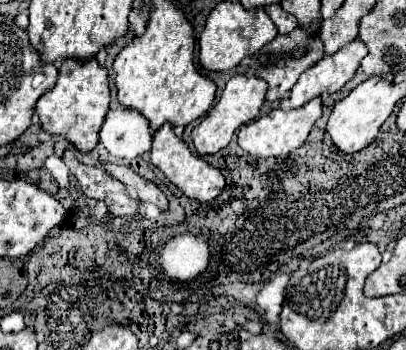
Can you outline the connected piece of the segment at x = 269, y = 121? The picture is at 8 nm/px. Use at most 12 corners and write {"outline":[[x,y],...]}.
{"outline":[[322,100],[276,108],[238,130],[254,158],[300,148],[322,116]]}

